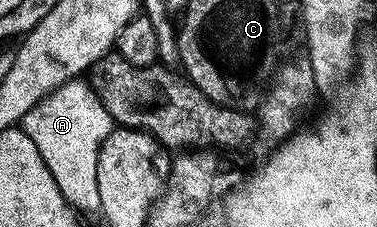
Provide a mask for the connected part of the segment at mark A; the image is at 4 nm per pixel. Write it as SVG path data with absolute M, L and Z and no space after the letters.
M71 80L65 86L56 88L29 110L22 118L20 129L30 137L62 195L75 211L97 211L100 207L98 157L112 129L112 119L93 86L82 80Z

